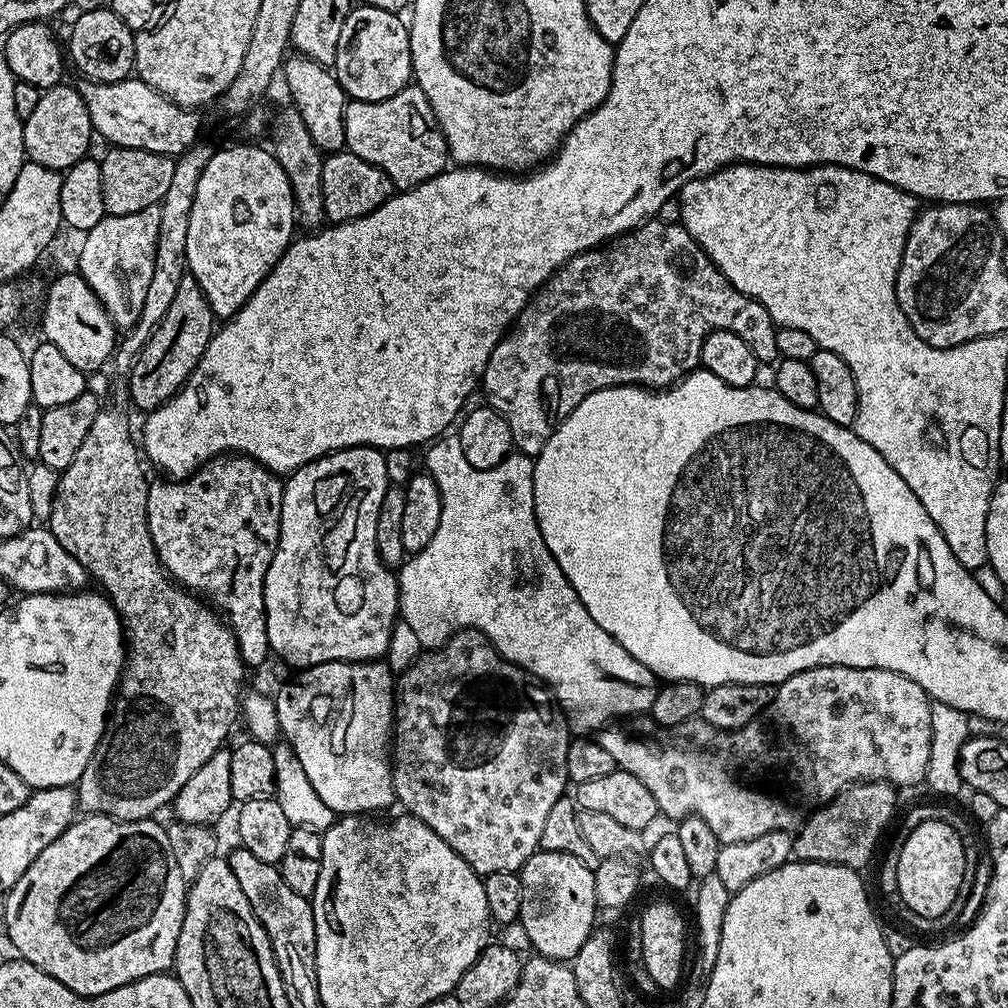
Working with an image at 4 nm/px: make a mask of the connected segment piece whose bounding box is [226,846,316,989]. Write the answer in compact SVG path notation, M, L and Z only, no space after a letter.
M236 846L232 853L227 853L226 859L230 870L234 870L234 878L238 878L238 886L242 886L242 894L246 894L258 922L270 938L285 985L293 989L304 988L307 984L309 987L316 970L316 931L311 899L295 893L283 881L277 865L254 858L254 854L242 846Z

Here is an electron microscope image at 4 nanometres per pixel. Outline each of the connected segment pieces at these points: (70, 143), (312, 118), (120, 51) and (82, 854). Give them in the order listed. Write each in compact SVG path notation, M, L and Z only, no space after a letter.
M61 82L45 88L38 98L38 106L24 122L24 155L33 164L67 170L89 155L88 147L94 141L90 114L86 102L75 87Z
M292 54L282 65L282 80L292 95L291 107L302 118L310 138L317 148L325 153L338 152L345 147L344 142L344 105L346 93L344 87L336 81L335 71L331 67L314 62L308 56Z
M111 7L81 12L72 24L72 37L66 40L66 52L76 63L84 80L92 80L95 84L109 84L119 80L127 80L133 75L136 62L136 38L131 28L112 12Z
M84 814L73 820L72 824L62 835L18 878L18 882L3 897L4 900L4 928L8 931L8 940L17 948L19 959L28 960L34 966L38 966L46 974L50 974L58 982L62 982L70 990L74 990L80 996L101 996L115 988L121 988L141 980L147 976L158 976L167 973L173 967L178 946L178 934L182 930L182 918L184 917L184 901L186 899L186 883L184 882L178 865L174 862L173 851L170 848L170 838L167 837L167 827L162 823L155 824L155 819L125 820L117 822L111 816L97 816Z

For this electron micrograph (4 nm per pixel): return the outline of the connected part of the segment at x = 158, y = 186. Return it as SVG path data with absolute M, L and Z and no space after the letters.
M112 146L107 150L109 152L100 160L105 213L110 216L134 214L159 204L160 199L166 194L166 189L170 187L176 160L173 157L154 154L150 150L141 148Z

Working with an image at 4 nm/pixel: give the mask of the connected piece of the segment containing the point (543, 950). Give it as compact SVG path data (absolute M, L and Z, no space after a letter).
M538 850L520 867L519 873L522 910L518 924L524 927L524 936L532 943L531 951L551 960L572 961L598 924L593 869L571 854Z

